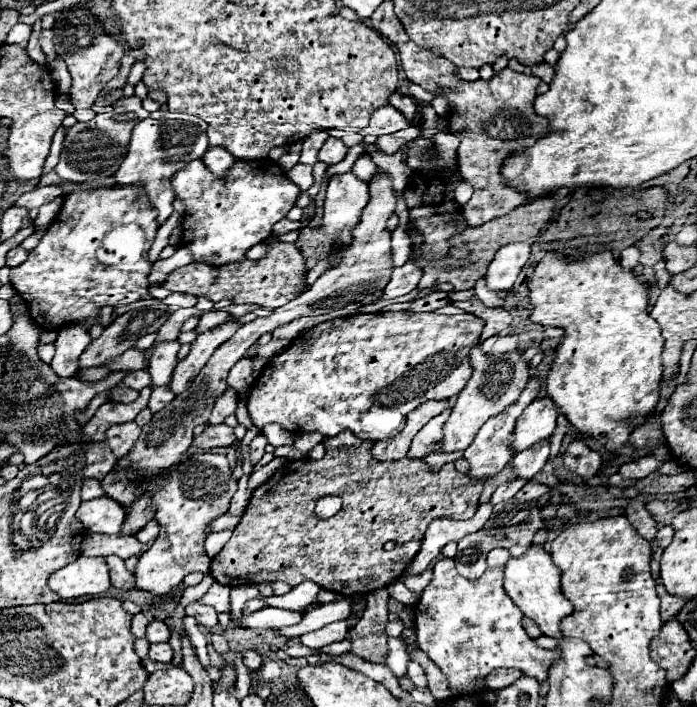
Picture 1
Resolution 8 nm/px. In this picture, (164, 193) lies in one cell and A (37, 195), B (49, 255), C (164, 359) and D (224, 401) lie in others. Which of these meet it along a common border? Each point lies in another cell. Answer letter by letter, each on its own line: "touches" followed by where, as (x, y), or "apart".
A: apart
B: touches (145, 194)
C: apart
D: apart

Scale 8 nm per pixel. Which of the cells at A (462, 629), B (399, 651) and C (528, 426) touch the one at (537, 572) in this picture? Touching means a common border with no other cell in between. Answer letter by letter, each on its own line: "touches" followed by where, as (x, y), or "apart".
A: touches (505, 591)
B: apart
C: apart

